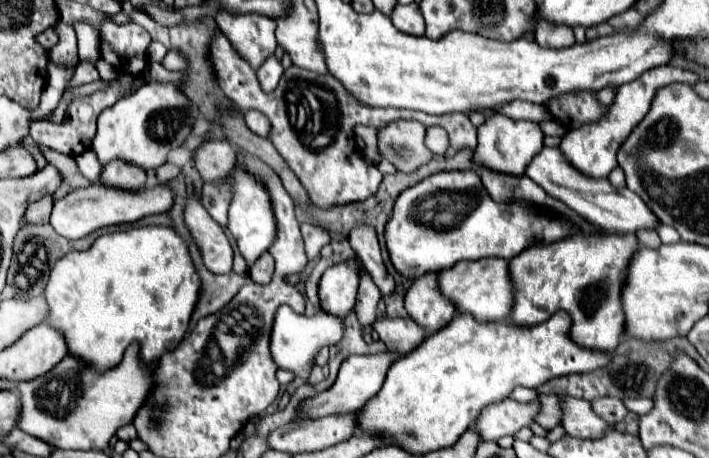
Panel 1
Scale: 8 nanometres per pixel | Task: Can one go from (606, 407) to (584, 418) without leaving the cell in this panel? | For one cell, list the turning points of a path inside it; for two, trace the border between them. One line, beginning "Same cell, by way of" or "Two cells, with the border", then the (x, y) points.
Two cells, with the border (590, 401), (592, 411), (595, 412), (597, 416), (600, 416), (600, 419), (606, 420), (609, 424), (612, 424), (613, 426)

